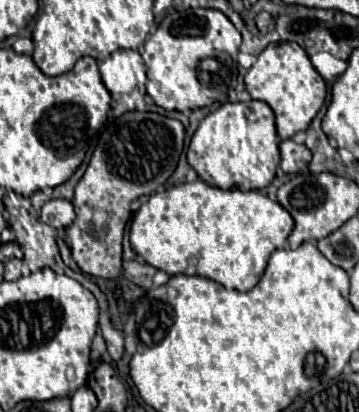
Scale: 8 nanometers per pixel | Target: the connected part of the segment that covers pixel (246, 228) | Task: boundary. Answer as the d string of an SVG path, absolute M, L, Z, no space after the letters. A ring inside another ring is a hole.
M197 180L153 194L145 204L141 204L141 208L135 212L131 220L129 238L133 250L157 270L165 270L171 276L203 276L219 282L229 290L247 292L259 282L271 252L283 248L289 234L293 232L293 226L295 222L291 214L279 202L271 200L259 190L219 190L205 184L203 180Z

